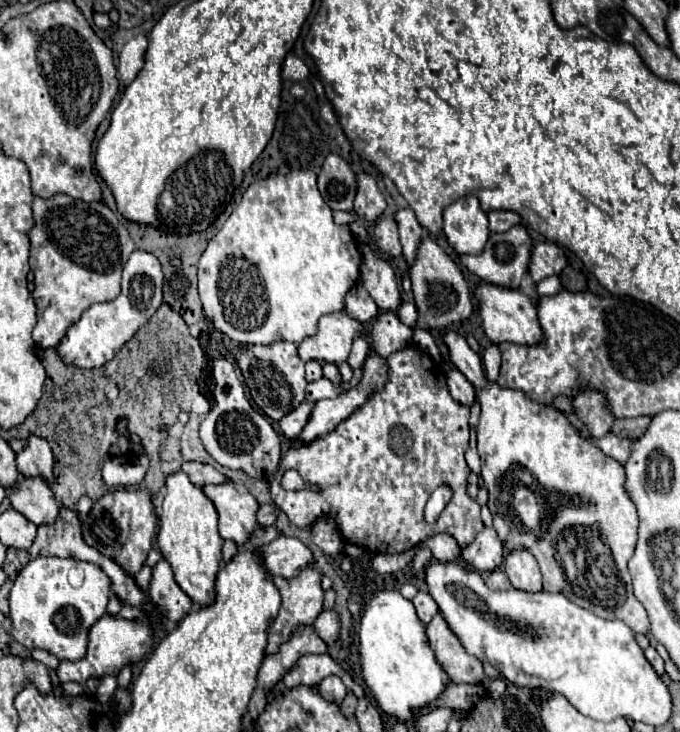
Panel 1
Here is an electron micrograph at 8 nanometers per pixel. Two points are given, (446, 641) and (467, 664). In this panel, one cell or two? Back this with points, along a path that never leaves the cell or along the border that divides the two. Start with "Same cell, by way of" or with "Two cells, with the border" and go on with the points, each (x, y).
Same cell, by way of (453, 655)

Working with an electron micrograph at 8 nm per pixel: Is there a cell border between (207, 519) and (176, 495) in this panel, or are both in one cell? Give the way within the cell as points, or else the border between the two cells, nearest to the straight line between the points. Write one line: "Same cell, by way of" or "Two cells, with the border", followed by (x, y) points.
Same cell, by way of (190, 508)

